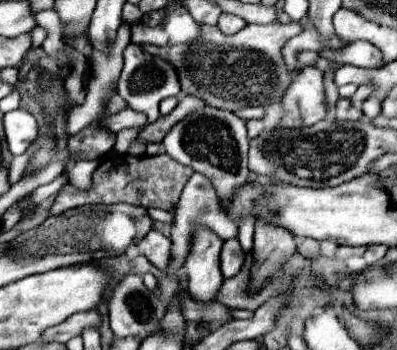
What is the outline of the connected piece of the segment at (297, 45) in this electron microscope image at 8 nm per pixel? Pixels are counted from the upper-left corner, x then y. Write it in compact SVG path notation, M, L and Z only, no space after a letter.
M304 17L300 23L302 23L304 31L302 31L300 35L292 37L292 39L284 45L284 49L282 49L284 63L286 63L286 67L288 67L290 71L294 71L294 69L298 67L298 59L296 59L296 53L298 53L298 51L304 51L304 49L320 51L320 49L324 49L324 43L320 41L318 31L316 31L316 29L314 29L314 25L310 23L310 19L308 19L308 17Z

